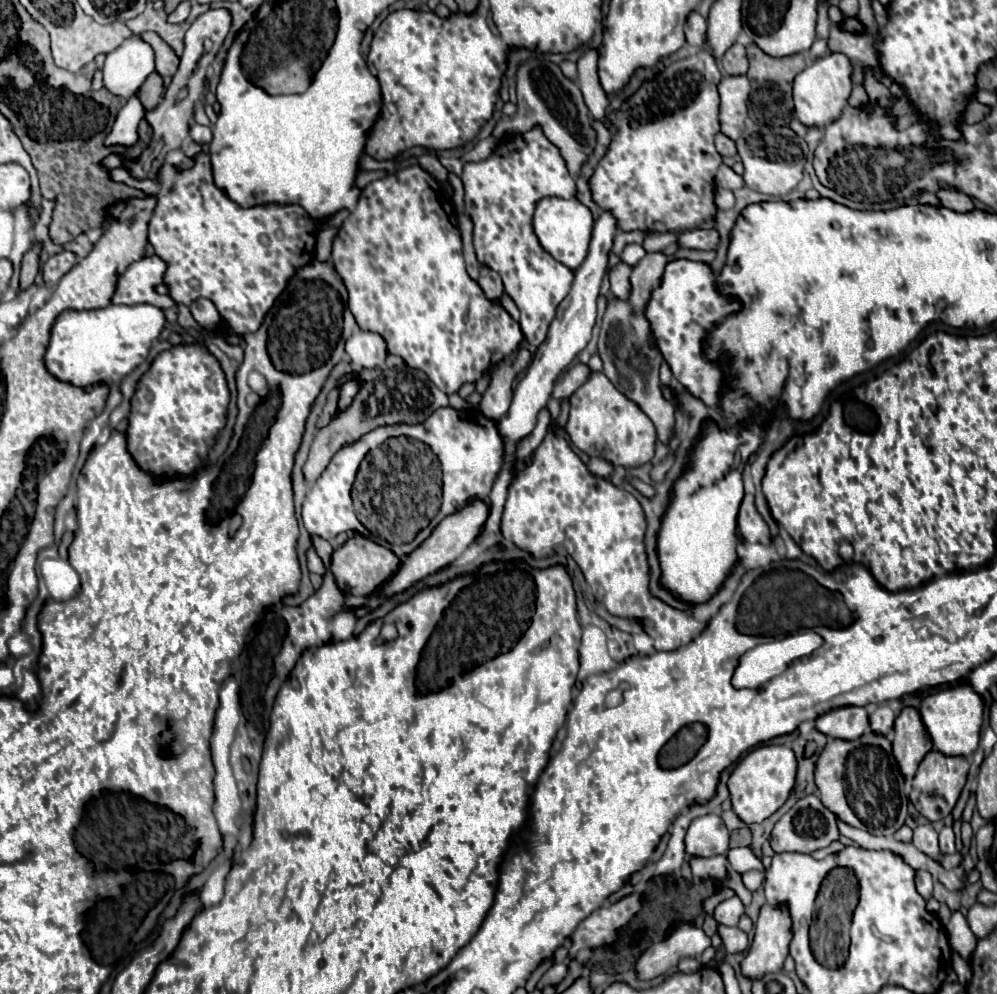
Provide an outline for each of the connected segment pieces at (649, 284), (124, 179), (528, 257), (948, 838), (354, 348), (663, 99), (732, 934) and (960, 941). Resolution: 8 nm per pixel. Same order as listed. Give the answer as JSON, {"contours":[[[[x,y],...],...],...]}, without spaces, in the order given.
{"contours":[[[[678,250],[674,254],[646,254],[636,266],[632,266],[632,276],[630,276],[630,294],[626,300],[610,300],[606,314],[602,318],[602,330],[600,330],[600,340],[598,340],[598,354],[604,362],[604,374],[612,384],[628,396],[632,402],[636,402],[648,418],[654,422],[658,438],[668,444],[674,428],[674,406],[662,396],[662,386],[660,386],[660,364],[662,364],[662,354],[656,348],[650,322],[646,320],[646,306],[650,302],[652,292],[662,284],[662,274],[668,262],[680,260],[680,258],[690,258],[690,260],[700,260],[708,262],[702,252],[692,252],[692,250]]],[[[196,154],[194,162],[196,164],[190,170],[182,172],[178,172],[172,164],[164,164],[154,180],[136,180],[126,168],[116,168],[112,170],[112,180],[140,188],[146,196],[156,198],[156,208],[148,224],[148,242],[154,246],[156,256],[162,258],[168,266],[164,284],[168,286],[168,294],[174,298],[174,302],[190,306],[196,298],[204,296],[214,302],[222,320],[226,320],[226,324],[236,334],[244,336],[260,328],[264,316],[274,306],[276,298],[284,292],[296,270],[314,260],[316,224],[306,214],[306,210],[296,204],[266,204],[254,208],[242,208],[234,204],[220,188],[216,188],[208,154]]],[[[532,128],[532,132],[526,134],[504,136],[490,158],[464,164],[462,182],[466,190],[466,212],[474,222],[478,260],[502,276],[506,294],[516,302],[522,314],[520,328],[524,338],[532,346],[540,346],[558,304],[570,292],[574,272],[544,252],[532,230],[532,214],[536,202],[544,196],[574,198],[574,178],[568,174],[568,168],[564,168],[558,148],[544,140],[540,128]]],[[[944,826],[942,832],[940,832],[940,852],[942,852],[942,854],[954,854],[954,852],[956,852],[952,826]]],[[[356,328],[354,334],[346,340],[346,354],[350,356],[354,366],[376,368],[386,360],[388,350],[382,336]]],[[[700,48],[698,54],[684,60],[676,60],[666,66],[656,78],[646,80],[630,98],[620,104],[618,112],[608,112],[612,140],[604,158],[594,168],[590,178],[592,200],[598,208],[610,212],[616,218],[622,232],[684,232],[716,226],[714,204],[714,176],[722,164],[722,156],[714,148],[714,136],[720,130],[718,124],[718,82],[722,74],[708,48]]],[[[720,924],[718,934],[722,938],[722,948],[726,952],[742,952],[748,948],[748,936],[740,928],[730,928]]],[[[956,910],[946,926],[946,932],[948,932],[948,940],[950,940],[950,946],[954,952],[958,952],[962,958],[970,960],[974,948],[976,948],[976,936],[972,934],[964,914],[960,910]]]]}

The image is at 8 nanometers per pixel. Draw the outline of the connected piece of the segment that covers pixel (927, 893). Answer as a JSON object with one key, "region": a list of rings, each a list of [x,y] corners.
{"region":[[[918,870],[916,872],[916,888],[926,900],[930,900],[932,898],[932,876],[924,870]]]}

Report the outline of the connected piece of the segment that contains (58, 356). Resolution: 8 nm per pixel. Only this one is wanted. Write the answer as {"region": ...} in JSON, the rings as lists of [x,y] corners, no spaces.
{"region":[[[110,304],[96,310],[64,310],[50,330],[48,350],[44,354],[46,370],[60,382],[80,388],[90,388],[98,382],[116,386],[146,360],[152,338],[158,338],[164,326],[166,318],[162,310],[152,304],[136,304],[132,308]]]}

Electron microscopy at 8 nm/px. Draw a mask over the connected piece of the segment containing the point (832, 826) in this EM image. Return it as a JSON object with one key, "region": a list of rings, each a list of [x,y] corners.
{"region":[[[810,794],[800,798],[774,826],[772,836],[770,836],[770,846],[774,852],[802,852],[802,854],[810,854],[818,848],[826,848],[830,842],[838,840],[840,832],[838,832],[838,820],[836,816],[820,802],[818,796]]]}

